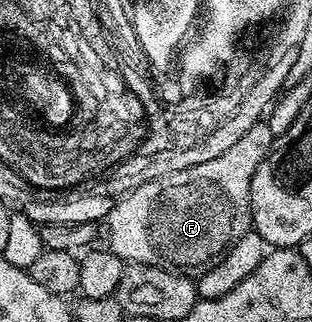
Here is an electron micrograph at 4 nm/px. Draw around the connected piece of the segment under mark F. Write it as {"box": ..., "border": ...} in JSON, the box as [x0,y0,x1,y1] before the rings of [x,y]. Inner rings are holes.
{"box":[104,122,275,273],"border":[[[256,122],[230,149],[213,157],[212,161],[194,164],[190,168],[160,176],[159,179],[142,182],[138,187],[115,198],[114,208],[104,215],[105,246],[127,264],[143,263],[149,267],[163,267],[166,271],[179,273],[198,273],[213,267],[236,241],[240,241],[240,237],[244,237],[244,233],[252,230],[250,178],[252,173],[256,173],[256,165],[260,165],[260,161],[264,161],[270,152],[275,138],[269,122]]]}

